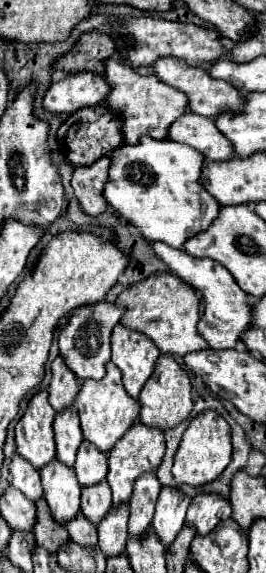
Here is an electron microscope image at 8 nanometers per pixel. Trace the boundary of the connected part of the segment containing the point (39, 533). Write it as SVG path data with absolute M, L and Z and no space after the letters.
M45 499L37 503L37 525L35 525L33 533L35 533L37 545L47 549L51 555L55 555L59 551L59 547L63 547L63 543L69 541L65 527L51 519Z

